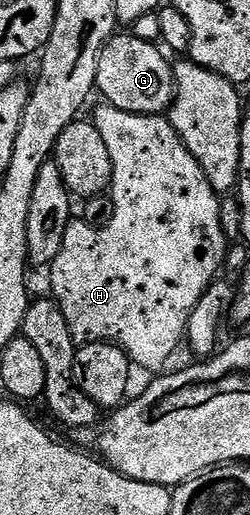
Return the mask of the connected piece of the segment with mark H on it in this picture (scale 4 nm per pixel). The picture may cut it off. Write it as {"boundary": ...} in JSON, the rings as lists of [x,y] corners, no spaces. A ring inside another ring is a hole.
{"boundary":[[[99,103],[95,109],[93,124],[97,127],[97,131],[101,131],[101,139],[105,139],[109,159],[113,163],[113,175],[109,186],[109,195],[113,199],[113,219],[109,219],[107,225],[100,226],[89,225],[82,219],[72,220],[71,226],[65,231],[65,243],[61,243],[61,255],[57,255],[57,259],[49,267],[51,289],[55,292],[52,293],[53,299],[65,315],[65,323],[69,327],[76,346],[110,341],[113,345],[120,345],[138,368],[140,365],[143,369],[159,369],[178,351],[179,344],[184,344],[190,316],[193,315],[198,301],[220,276],[219,268],[222,270],[227,260],[229,242],[222,231],[221,197],[209,183],[209,179],[205,177],[205,171],[201,171],[201,163],[193,159],[193,155],[185,147],[185,143],[179,138],[166,116],[144,117],[138,113],[121,111],[106,103]]]}

